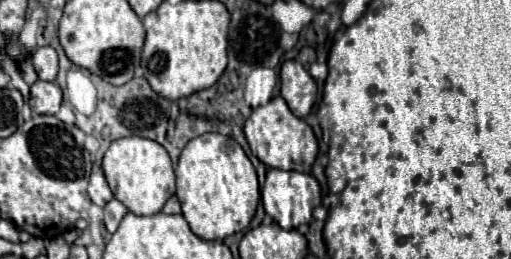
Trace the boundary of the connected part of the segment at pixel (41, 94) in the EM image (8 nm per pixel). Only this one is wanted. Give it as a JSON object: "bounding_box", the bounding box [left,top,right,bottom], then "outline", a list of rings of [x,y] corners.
{"bounding_box":[30,81,62,115],"outline":[[[36,81],[30,87],[30,107],[34,113],[56,115],[62,103],[62,89],[58,83],[50,81]]]}

